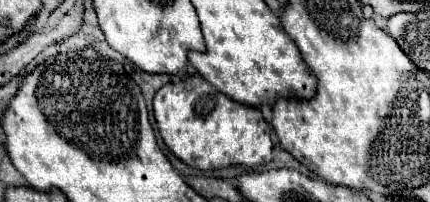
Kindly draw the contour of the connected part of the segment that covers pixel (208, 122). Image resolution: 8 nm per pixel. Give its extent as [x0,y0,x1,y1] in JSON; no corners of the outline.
[154,75,272,171]

